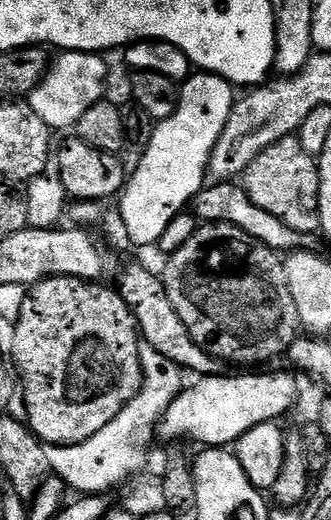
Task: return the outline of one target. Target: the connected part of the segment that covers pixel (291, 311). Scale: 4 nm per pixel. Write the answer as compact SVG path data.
M208 224L199 227L180 250L169 253L164 271L166 293L180 314L180 322L188 326L188 334L208 354L230 364L266 364L273 356L285 357L300 336L300 321L292 290L288 290L283 257L268 246L256 242L244 230L231 224Z

